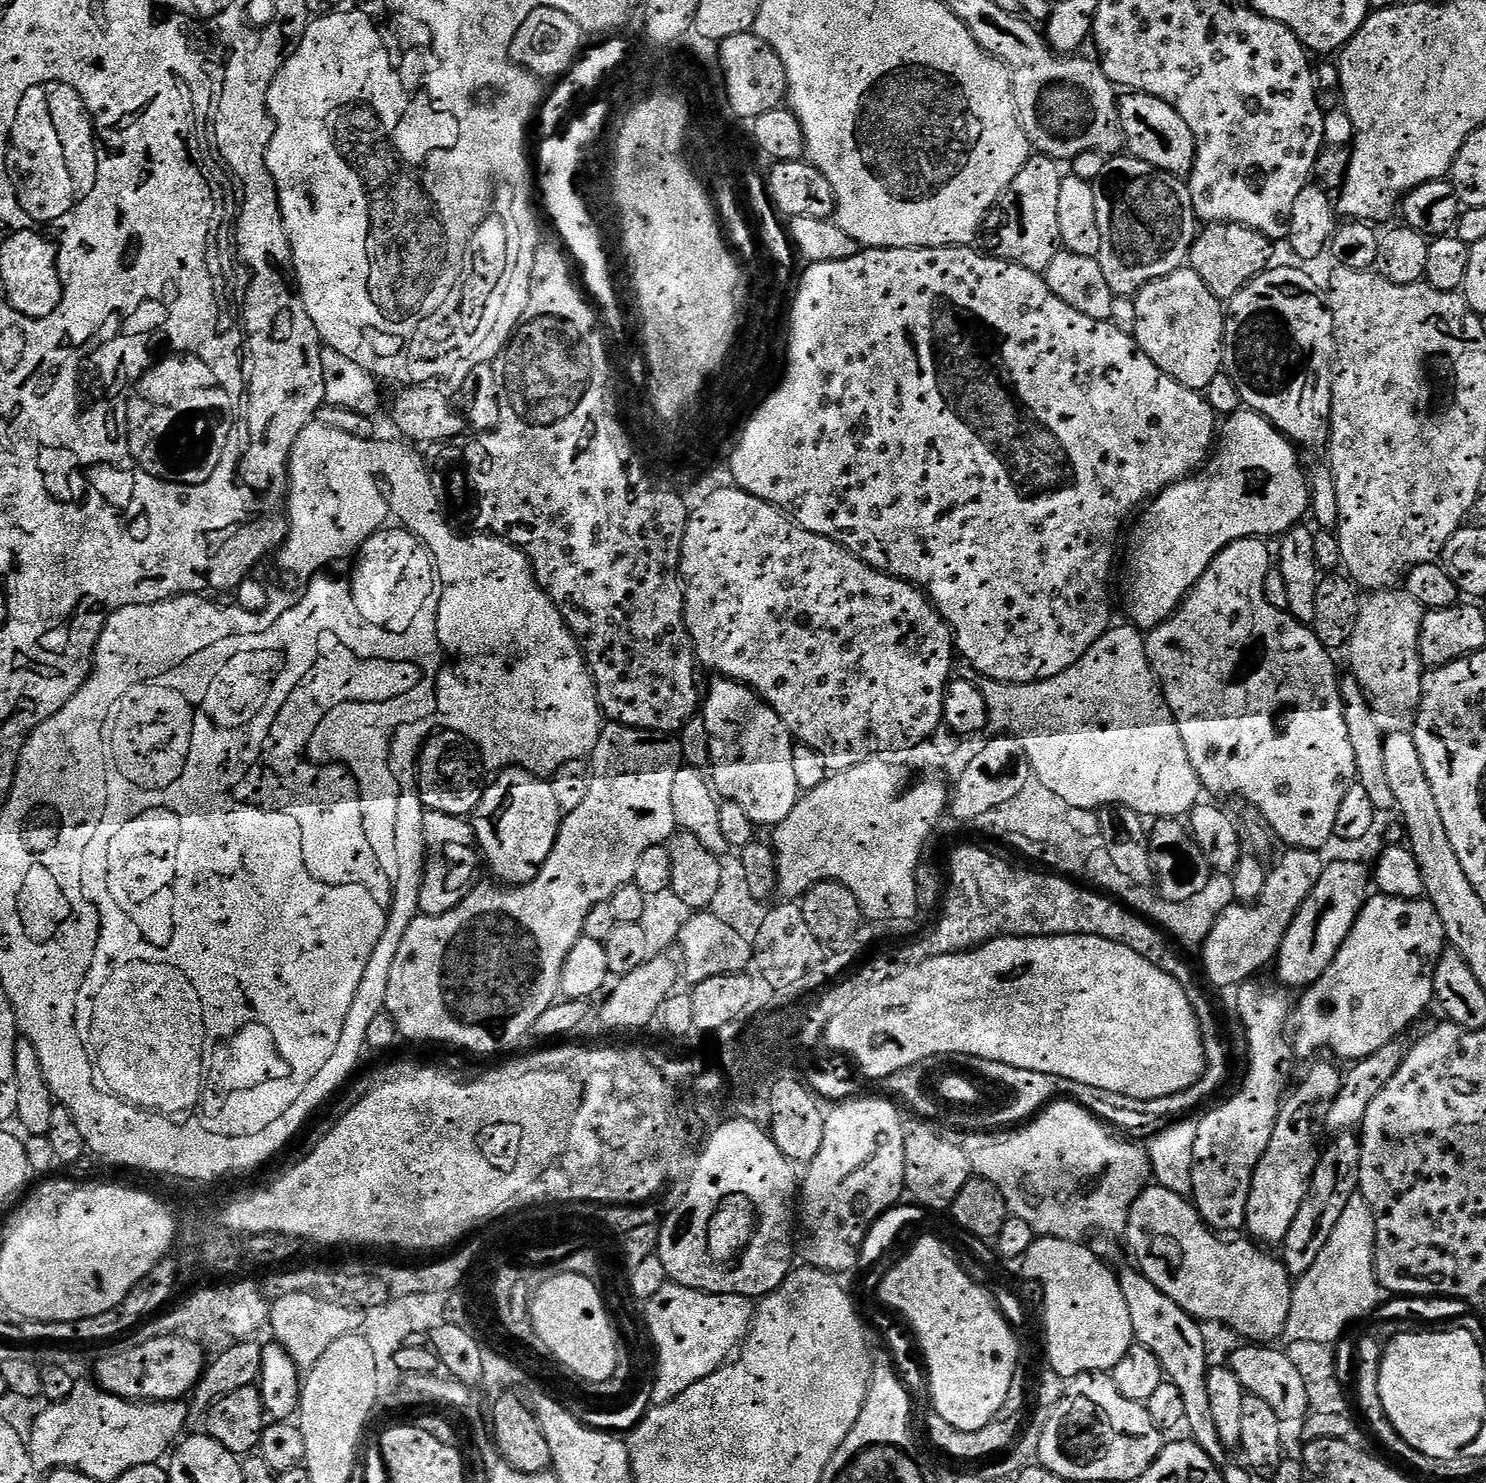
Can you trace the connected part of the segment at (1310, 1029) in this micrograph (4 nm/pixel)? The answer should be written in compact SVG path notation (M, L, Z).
M1383 894L1369 895L1364 909L1356 916L1354 926L1342 942L1331 966L1307 988L1303 989L1301 1000L1294 1004L1295 1055L1312 1056L1323 1048L1329 1048L1335 1059L1355 1062L1364 1060L1374 1050L1399 1040L1404 1031L1423 1014L1428 1003L1433 1003L1434 970L1440 955L1446 951L1446 937L1442 918L1431 900L1399 900Z

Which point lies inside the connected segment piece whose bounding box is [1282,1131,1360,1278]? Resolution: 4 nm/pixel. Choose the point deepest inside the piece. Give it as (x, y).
(1336, 1179)

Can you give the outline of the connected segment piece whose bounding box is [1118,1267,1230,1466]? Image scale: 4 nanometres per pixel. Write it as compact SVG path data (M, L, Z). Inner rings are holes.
M1135 1267L1132 1268L1126 1269L1124 1273L1121 1271L1118 1279L1122 1286L1122 1298L1126 1298L1126 1307L1130 1309L1130 1326L1135 1343L1146 1346L1146 1350L1150 1350L1154 1358L1158 1358L1165 1377L1171 1384L1178 1386L1179 1392L1182 1393L1182 1403L1186 1406L1184 1424L1186 1429L1188 1428L1187 1435L1192 1443L1197 1444L1217 1466L1223 1465L1223 1460L1230 1456L1230 1449L1222 1442L1222 1438L1218 1438L1218 1425L1214 1423L1214 1414L1210 1411L1210 1390L1208 1389L1210 1361L1208 1361L1208 1348L1204 1345L1204 1332L1200 1329L1203 1327L1190 1313L1182 1310L1178 1302L1166 1298L1166 1294L1162 1294L1162 1290L1158 1290L1158 1286L1154 1286L1154 1282L1150 1282L1150 1278L1146 1278L1143 1272Z

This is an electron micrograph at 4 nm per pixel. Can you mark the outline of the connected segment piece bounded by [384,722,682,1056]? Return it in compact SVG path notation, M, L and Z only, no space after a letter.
M605 723L600 730L598 746L594 746L590 757L590 790L586 794L582 806L578 810L567 813L561 819L560 833L554 842L554 850L550 850L550 858L540 868L540 873L528 884L519 886L496 886L500 888L473 887L464 900L458 902L453 909L437 916L413 915L410 926L402 934L400 944L394 954L394 962L390 966L390 978L386 983L384 1008L393 1016L396 1031L408 1040L429 1040L432 1044L453 1044L456 1048L465 1048L468 1052L477 1052L480 1056L488 1056L491 1052L500 1052L511 1044L516 1044L525 1035L531 1033L534 1022L538 1022L547 1008L557 1003L561 995L560 979L566 958L570 950L584 935L586 914L594 910L594 906L607 904L619 888L633 883L636 879L638 862L642 854L650 846L667 845L678 829L674 818L674 802L670 802L670 790L674 787L674 774L682 766L681 747L675 739L661 738L659 735L646 732L642 728L628 728L625 724Z

